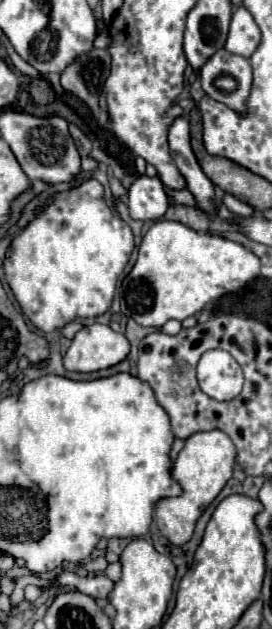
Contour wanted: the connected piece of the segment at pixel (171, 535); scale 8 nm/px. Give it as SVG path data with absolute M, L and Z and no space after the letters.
M205 430L195 432L187 438L185 448L173 462L173 478L181 484L183 494L177 498L163 498L155 506L155 520L161 534L175 546L185 544L195 530L195 524L203 510L219 496L223 486L233 474L235 464L235 446L231 438L221 430Z

